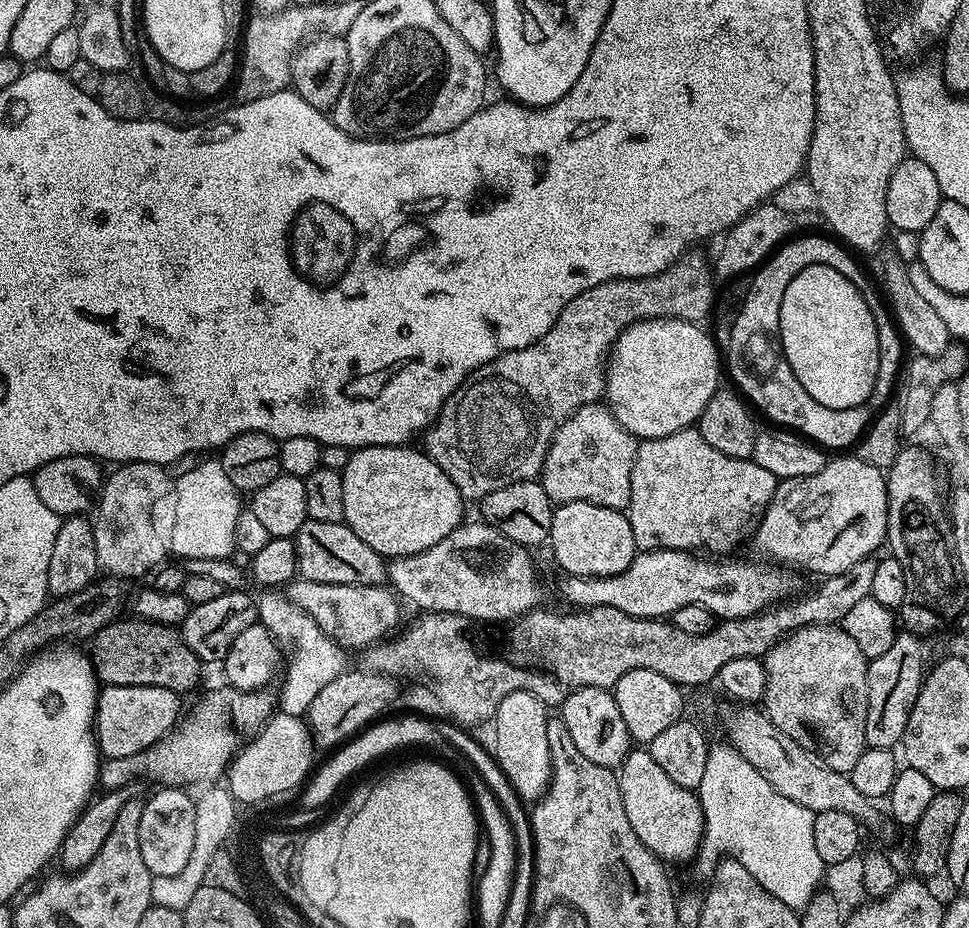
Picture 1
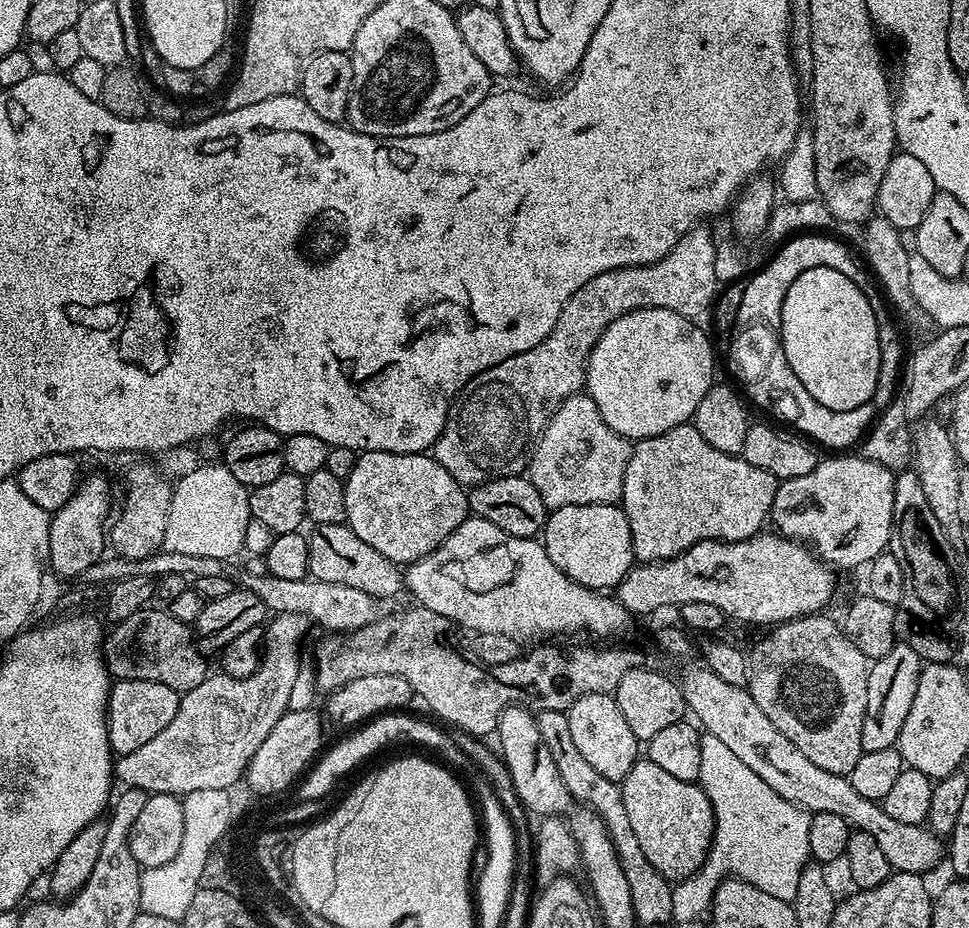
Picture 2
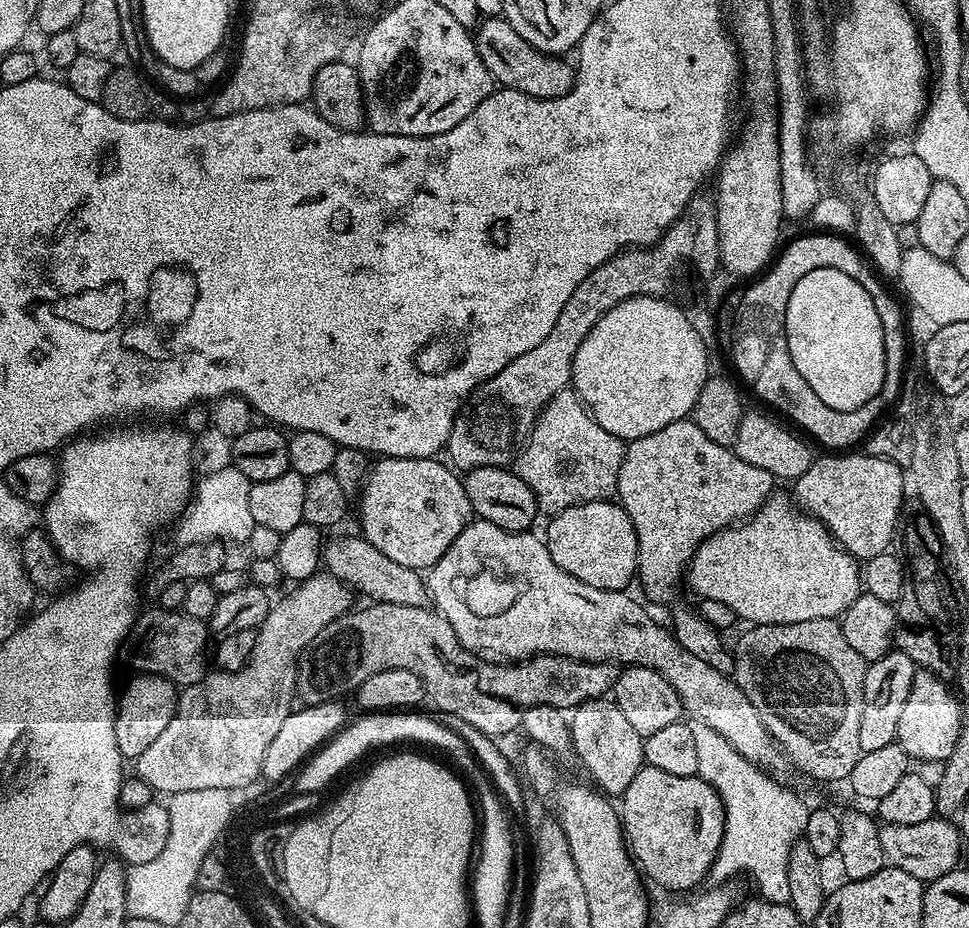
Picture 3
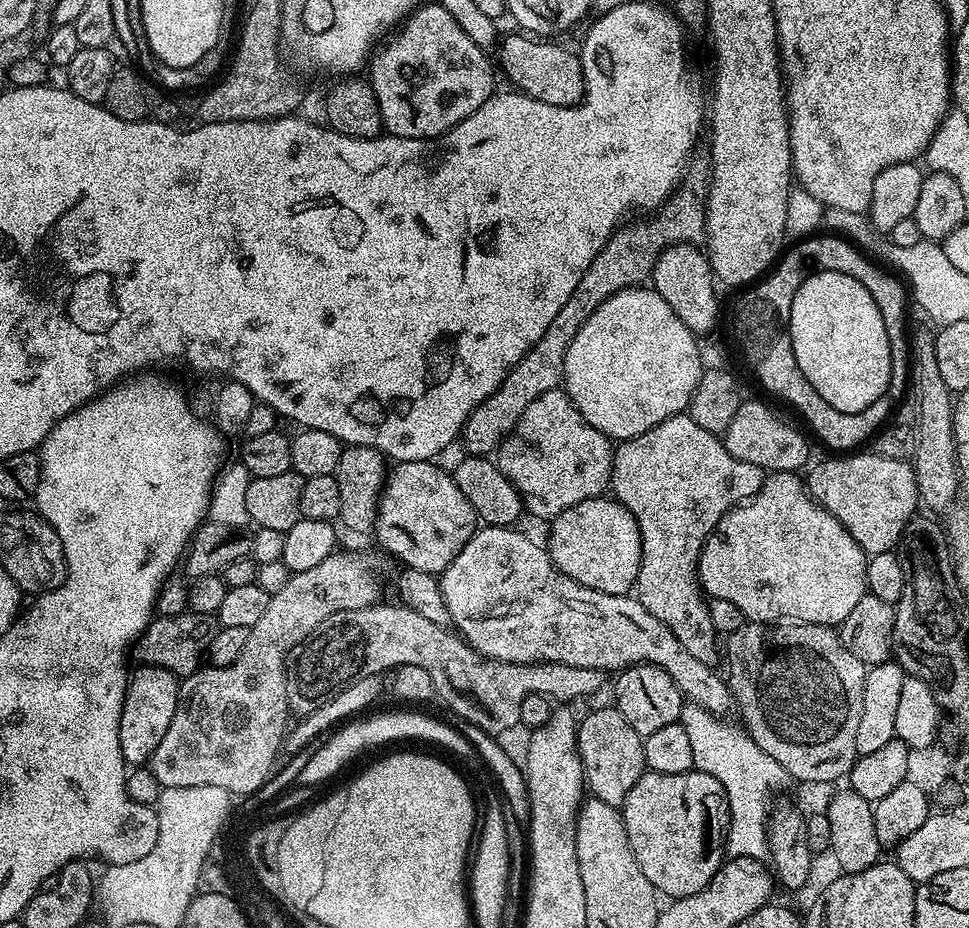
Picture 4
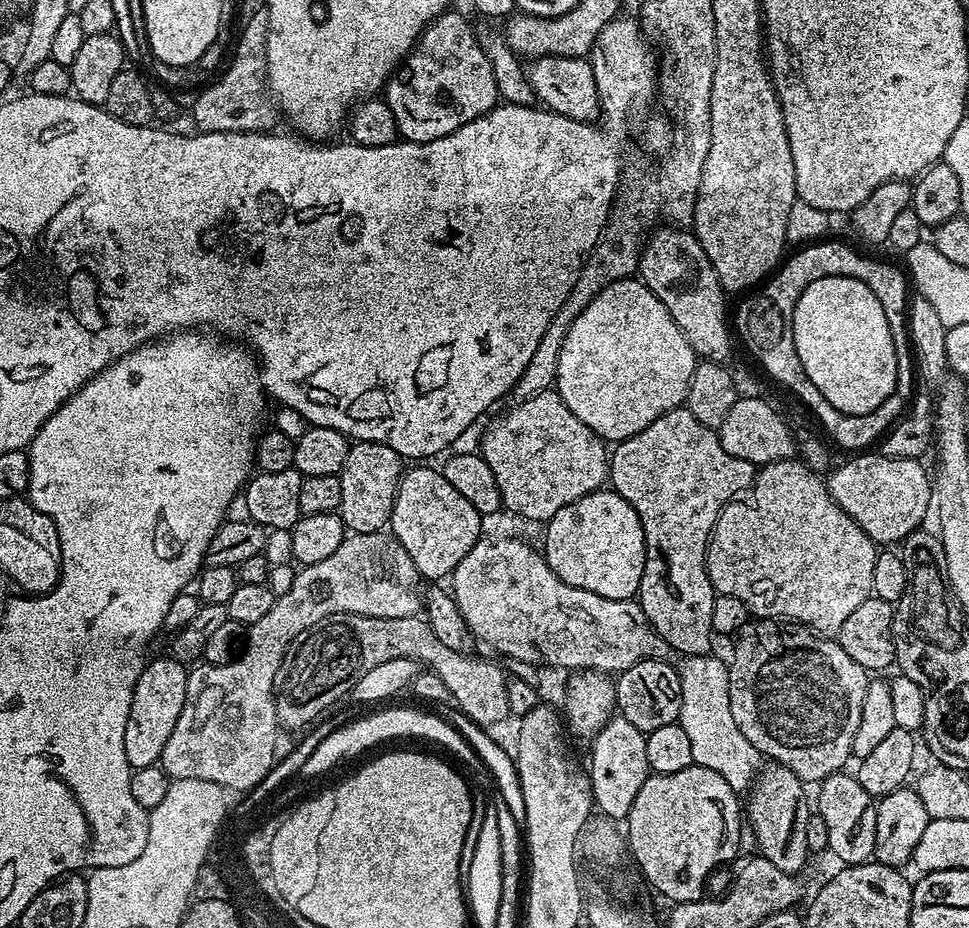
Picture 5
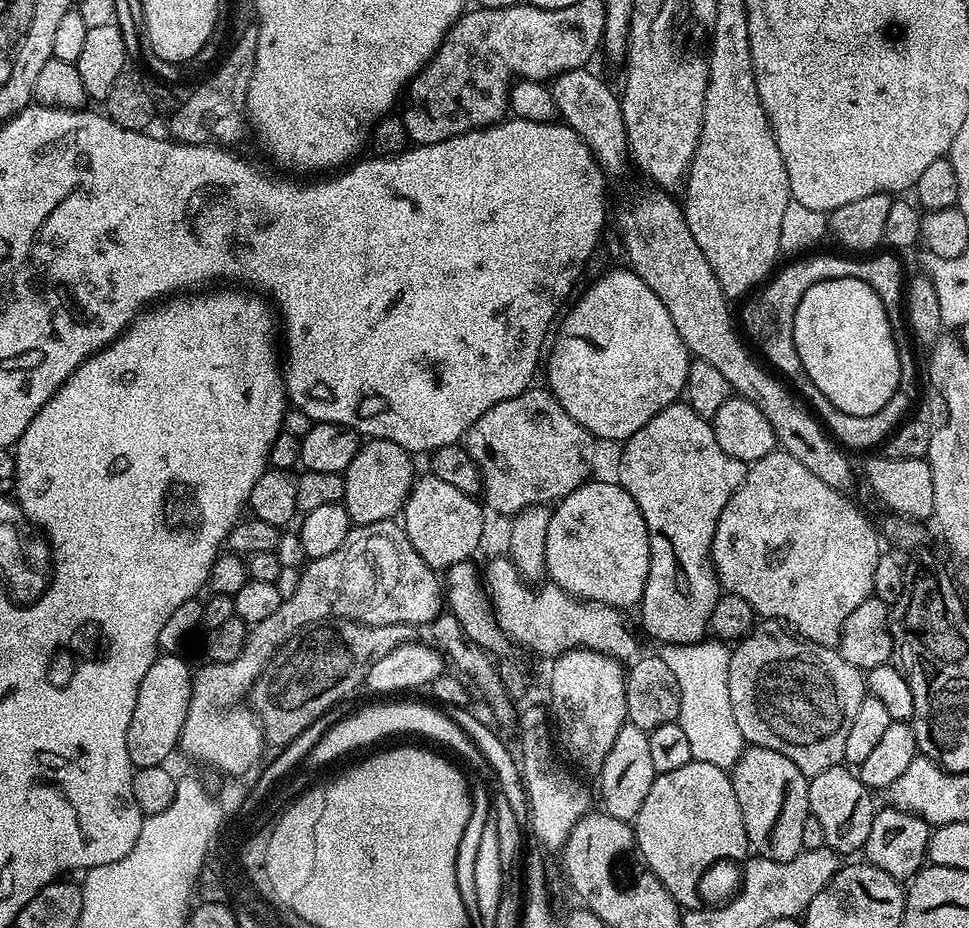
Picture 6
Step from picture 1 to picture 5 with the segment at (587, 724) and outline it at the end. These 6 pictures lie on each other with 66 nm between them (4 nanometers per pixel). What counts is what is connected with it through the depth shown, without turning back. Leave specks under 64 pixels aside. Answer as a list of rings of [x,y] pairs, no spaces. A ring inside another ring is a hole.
[[[613,715],[612,719],[606,721],[602,726],[602,730],[597,736],[591,737],[590,744],[592,744],[592,768],[590,764],[590,775],[592,778],[592,802],[598,809],[599,815],[607,816],[608,819],[617,822],[627,821],[630,814],[630,806],[634,806],[634,798],[638,798],[638,790],[642,790],[642,782],[646,782],[646,778],[650,775],[650,769],[646,762],[646,735],[638,730],[638,726],[634,726],[631,722],[626,722],[626,718],[622,715]]]

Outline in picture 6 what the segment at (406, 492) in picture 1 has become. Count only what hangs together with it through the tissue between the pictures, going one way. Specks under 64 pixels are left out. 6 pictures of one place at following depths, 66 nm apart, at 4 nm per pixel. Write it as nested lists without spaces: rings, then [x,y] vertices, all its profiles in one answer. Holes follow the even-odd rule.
[[[431,474],[413,483],[404,501],[402,523],[414,550],[418,550],[432,569],[447,570],[453,564],[475,557],[476,547],[484,536],[484,516],[480,513],[481,505],[476,503],[473,497],[450,486],[450,482],[442,482],[442,478]]]

